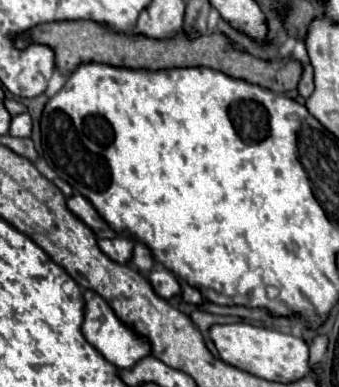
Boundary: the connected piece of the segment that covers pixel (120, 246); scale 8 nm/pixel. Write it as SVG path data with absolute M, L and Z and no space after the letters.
M115 237L115 241L103 243L101 251L105 251L113 261L127 265L133 257L133 241L131 237Z

